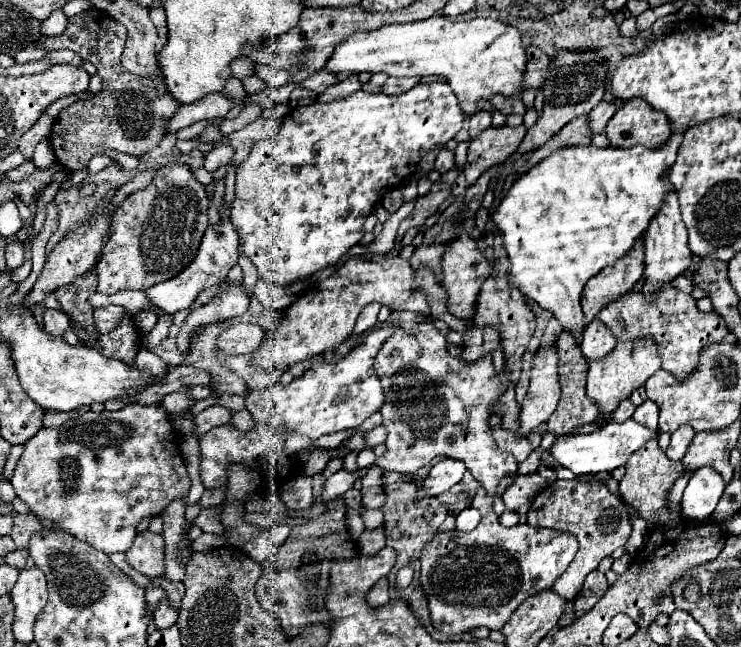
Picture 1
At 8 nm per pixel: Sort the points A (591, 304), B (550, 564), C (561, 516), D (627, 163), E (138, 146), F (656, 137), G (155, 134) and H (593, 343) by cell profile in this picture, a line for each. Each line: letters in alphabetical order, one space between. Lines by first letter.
A
B
C
D
E G
F
H

